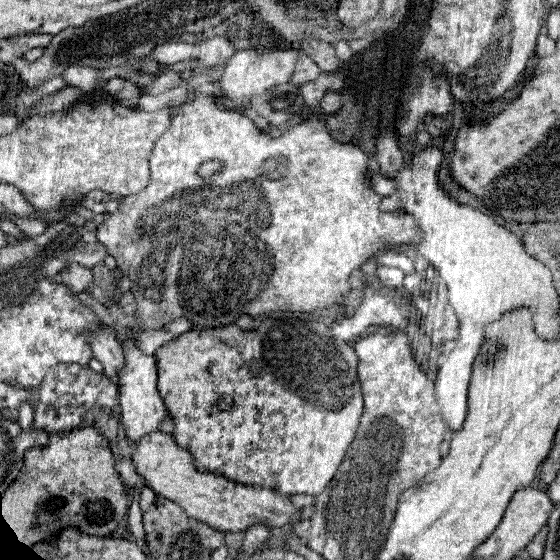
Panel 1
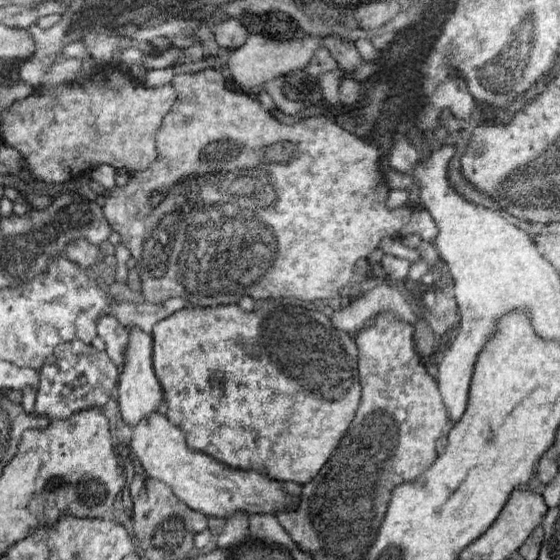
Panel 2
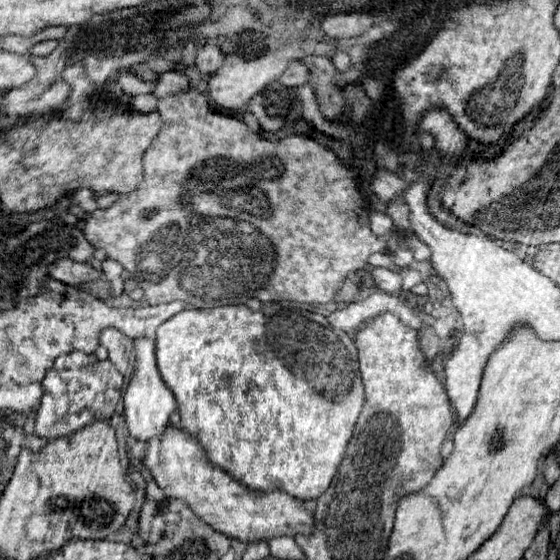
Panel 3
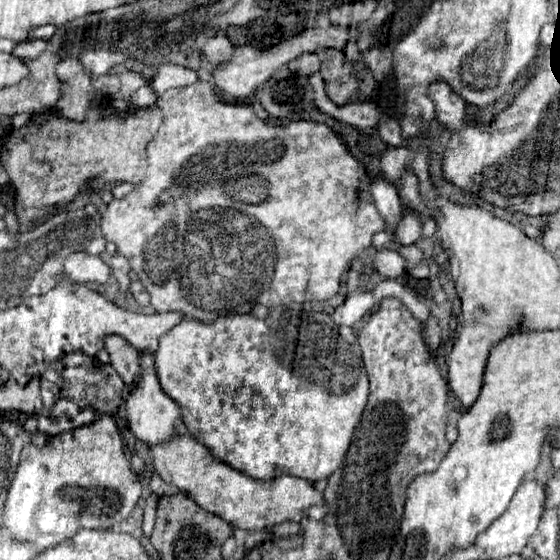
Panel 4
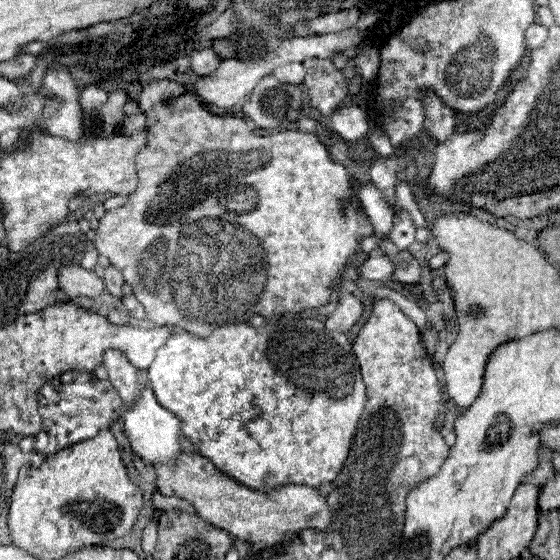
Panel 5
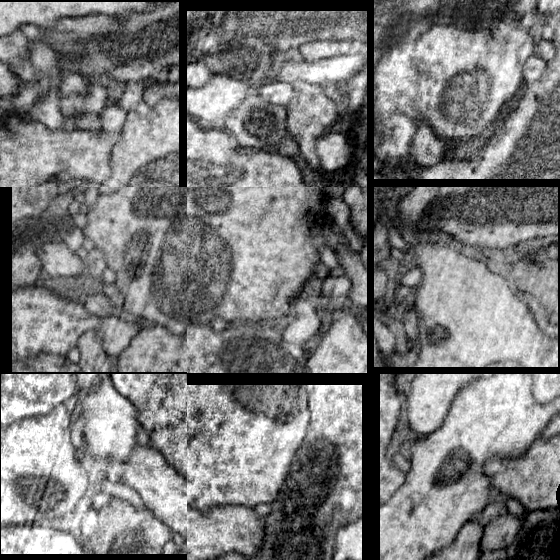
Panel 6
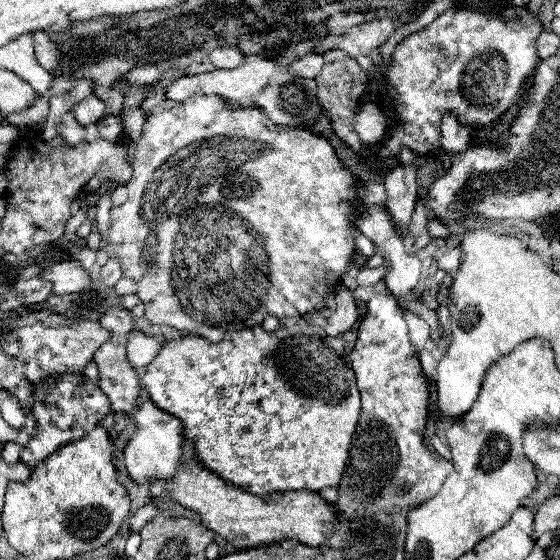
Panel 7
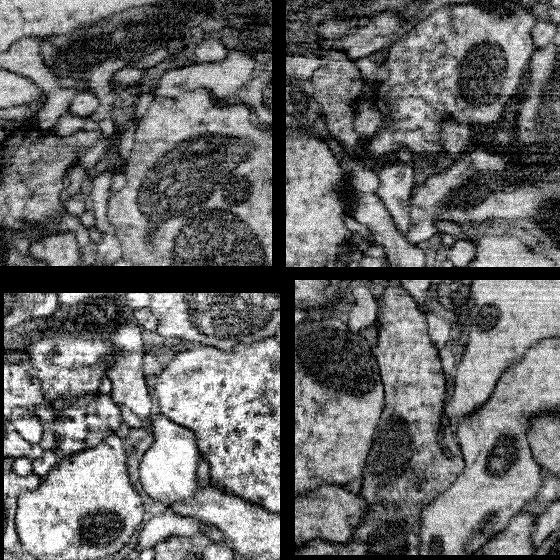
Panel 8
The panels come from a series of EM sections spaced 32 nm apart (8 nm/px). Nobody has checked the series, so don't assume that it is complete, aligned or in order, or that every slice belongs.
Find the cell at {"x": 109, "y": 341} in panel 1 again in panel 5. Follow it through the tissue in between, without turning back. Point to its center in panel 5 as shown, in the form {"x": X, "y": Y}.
{"x": 125, "y": 379}

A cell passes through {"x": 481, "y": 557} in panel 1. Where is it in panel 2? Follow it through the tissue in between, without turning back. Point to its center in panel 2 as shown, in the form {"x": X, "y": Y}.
{"x": 519, "y": 518}

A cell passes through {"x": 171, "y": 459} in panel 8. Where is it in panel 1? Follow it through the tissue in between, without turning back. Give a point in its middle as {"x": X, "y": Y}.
{"x": 143, "y": 411}

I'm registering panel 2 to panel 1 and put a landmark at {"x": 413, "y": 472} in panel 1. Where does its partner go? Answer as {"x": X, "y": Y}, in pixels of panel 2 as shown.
{"x": 407, "y": 468}

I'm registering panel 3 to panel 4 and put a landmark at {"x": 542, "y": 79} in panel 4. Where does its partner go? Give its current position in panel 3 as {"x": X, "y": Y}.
{"x": 550, "y": 122}

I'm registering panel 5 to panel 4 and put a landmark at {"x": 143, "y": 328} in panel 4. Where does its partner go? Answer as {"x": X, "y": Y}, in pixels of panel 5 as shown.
{"x": 138, "y": 341}

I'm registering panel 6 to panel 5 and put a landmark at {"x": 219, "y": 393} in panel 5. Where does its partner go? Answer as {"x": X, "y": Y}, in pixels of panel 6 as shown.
{"x": 176, "y": 385}

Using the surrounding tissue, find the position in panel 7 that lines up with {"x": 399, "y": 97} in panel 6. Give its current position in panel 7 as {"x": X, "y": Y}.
{"x": 421, "y": 81}

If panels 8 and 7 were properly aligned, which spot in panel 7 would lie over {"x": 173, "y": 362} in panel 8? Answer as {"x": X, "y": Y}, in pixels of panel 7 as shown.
{"x": 165, "y": 350}

